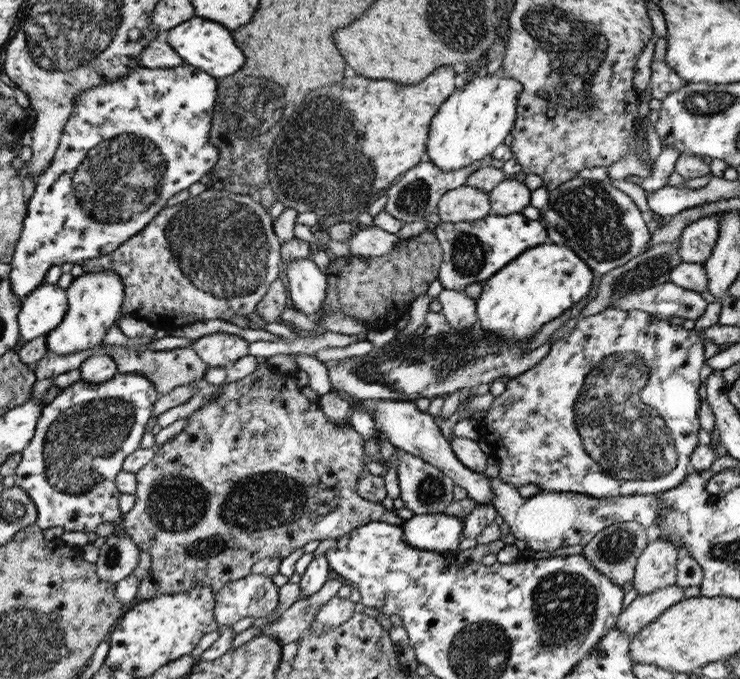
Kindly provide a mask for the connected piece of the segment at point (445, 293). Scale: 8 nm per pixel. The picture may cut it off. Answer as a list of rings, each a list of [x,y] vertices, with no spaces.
[[[443,289],[437,299],[442,304],[441,313],[454,330],[466,331],[478,323],[476,302],[464,290]]]

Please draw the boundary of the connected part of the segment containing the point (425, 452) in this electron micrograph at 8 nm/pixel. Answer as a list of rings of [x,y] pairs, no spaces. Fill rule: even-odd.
[[[379,399],[363,401],[362,404],[366,407],[366,412],[369,412],[375,420],[375,437],[386,436],[396,449],[416,455],[427,461],[428,464],[438,467],[456,485],[466,489],[468,497],[476,503],[476,506],[491,504],[495,494],[490,488],[489,478],[484,473],[477,473],[468,469],[464,463],[458,460],[451,442],[444,438],[433,416],[420,412],[416,404],[410,401]]]

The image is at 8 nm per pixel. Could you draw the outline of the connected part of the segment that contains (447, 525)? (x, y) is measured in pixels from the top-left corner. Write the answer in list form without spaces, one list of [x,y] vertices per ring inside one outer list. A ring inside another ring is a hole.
[[[444,514],[414,515],[402,526],[404,541],[422,550],[454,552],[464,532],[464,521]]]

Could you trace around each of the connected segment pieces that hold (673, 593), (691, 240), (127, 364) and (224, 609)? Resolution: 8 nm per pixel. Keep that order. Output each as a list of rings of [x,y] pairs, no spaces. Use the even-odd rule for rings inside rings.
[[[678,584],[660,588],[646,595],[638,595],[620,613],[616,627],[632,638],[640,629],[652,623],[656,617],[682,599],[684,599],[684,590]]]
[[[716,213],[690,223],[680,236],[678,256],[682,263],[702,264],[710,258],[718,240],[718,222],[722,215]]]
[[[103,343],[102,347],[106,349],[106,354],[116,361],[120,374],[141,374],[141,376],[148,377],[155,384],[159,396],[172,392],[178,386],[203,380],[203,377],[207,375],[207,369],[210,368],[191,346],[178,347],[172,350],[146,350],[142,352]]]
[[[251,573],[243,579],[226,583],[215,594],[215,618],[218,626],[232,626],[242,618],[272,618],[274,610],[280,606],[279,587],[270,575]]]

